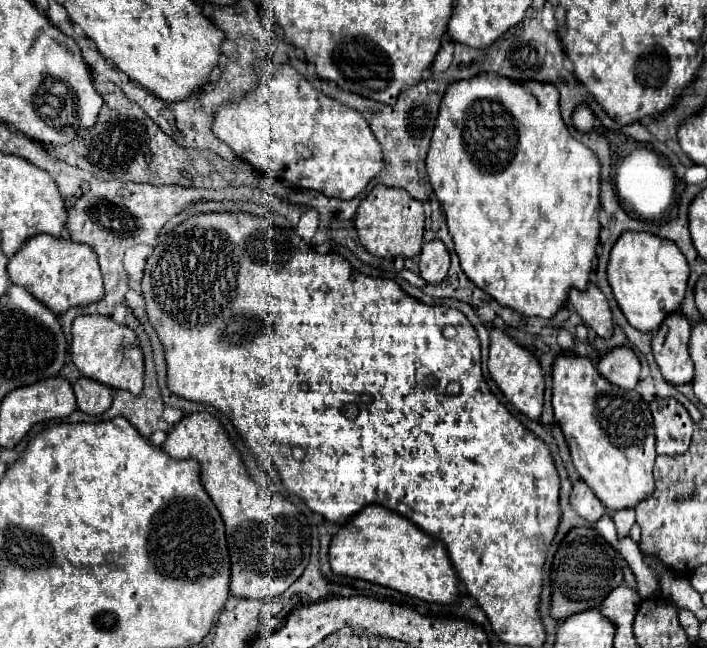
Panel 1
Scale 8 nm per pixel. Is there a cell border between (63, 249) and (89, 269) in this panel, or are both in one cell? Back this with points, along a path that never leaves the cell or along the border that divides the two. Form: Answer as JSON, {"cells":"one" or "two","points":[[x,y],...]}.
{"cells":"one","points":[[88,261]]}

